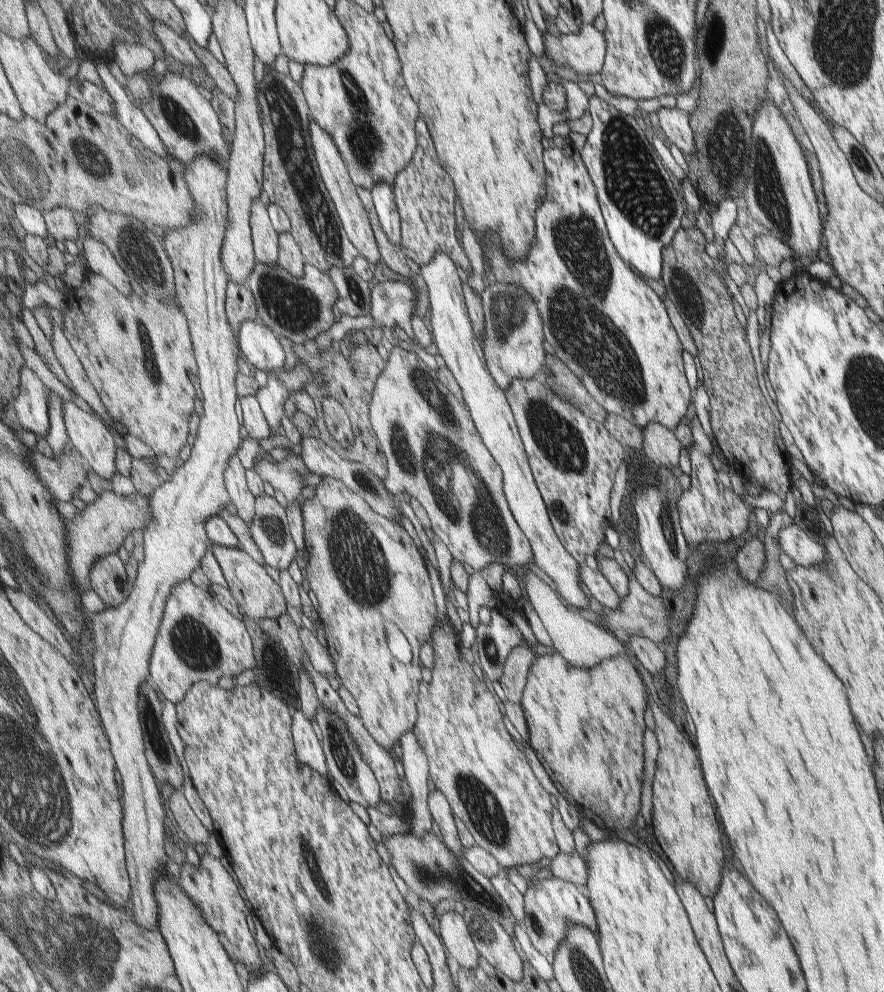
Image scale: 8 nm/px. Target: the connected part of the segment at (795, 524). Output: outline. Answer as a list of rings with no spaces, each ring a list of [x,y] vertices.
[[[798,520],[790,521],[786,526],[780,525],[778,544],[797,567],[809,568],[819,564],[826,555],[823,546],[807,536],[806,530]]]

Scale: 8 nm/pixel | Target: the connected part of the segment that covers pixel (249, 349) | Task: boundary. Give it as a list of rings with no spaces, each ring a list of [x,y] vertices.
[[[260,318],[244,322],[238,336],[243,359],[252,369],[263,372],[286,367],[286,352],[280,339]]]

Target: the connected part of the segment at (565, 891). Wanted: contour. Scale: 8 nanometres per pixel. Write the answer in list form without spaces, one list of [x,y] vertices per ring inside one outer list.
[[[553,877],[546,880],[536,881],[535,884],[531,880],[525,880],[527,892],[523,898],[523,910],[525,910],[525,932],[529,936],[532,947],[551,965],[555,950],[560,946],[560,942],[564,940],[564,932],[569,925],[583,925],[591,932],[595,933],[596,919],[595,912],[592,910],[591,900],[587,897],[585,889],[576,887],[573,883],[563,882]]]

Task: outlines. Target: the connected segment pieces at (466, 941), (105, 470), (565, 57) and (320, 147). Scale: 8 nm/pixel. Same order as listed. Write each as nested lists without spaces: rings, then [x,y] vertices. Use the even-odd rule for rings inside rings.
[[[443,914],[436,920],[436,928],[444,940],[452,964],[474,969],[478,965],[478,949],[474,945],[463,916]]]
[[[73,401],[64,402],[64,419],[72,447],[87,460],[99,476],[113,480],[118,473],[115,466],[118,444],[114,434],[93,412],[85,412]]]
[[[581,24],[576,33],[559,35],[557,38],[551,33],[546,32],[542,35],[541,39],[544,46],[544,54],[550,58],[551,64],[563,66],[563,68],[571,68],[577,74],[588,74],[589,76],[599,73],[602,69],[606,44],[604,35],[600,34],[592,24]]]
[[[312,119],[311,121],[310,131],[316,152],[316,159],[318,160],[324,183],[335,203],[338,215],[340,216],[341,222],[343,223],[351,242],[353,242],[361,256],[367,261],[373,264],[382,262],[382,252],[378,245],[378,233],[376,233],[372,227],[369,213],[359,194],[359,187],[352,179],[348,166],[346,165],[341,152],[339,152],[337,144],[335,144],[335,140],[325,132],[325,129],[315,119]]]

